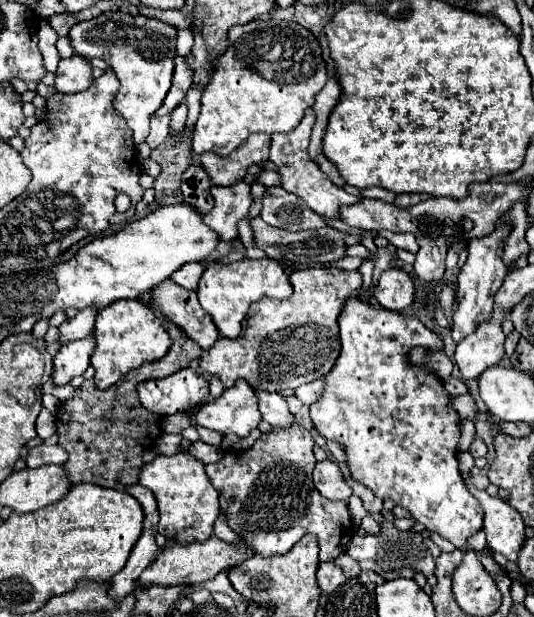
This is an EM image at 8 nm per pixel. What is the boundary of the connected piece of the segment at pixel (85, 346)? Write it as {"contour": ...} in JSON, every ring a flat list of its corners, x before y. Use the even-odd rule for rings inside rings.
{"contour":[[92,334,88,338,62,346,58,354,54,356,54,374,52,374,54,384,64,386,68,384,70,378,80,376,90,366,90,356,94,348,96,344,94,344]]}

